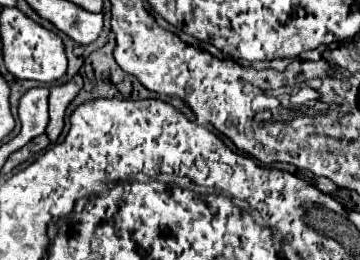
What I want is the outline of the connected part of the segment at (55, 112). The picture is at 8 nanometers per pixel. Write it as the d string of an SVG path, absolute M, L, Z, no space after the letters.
M75 75L69 83L57 85L57 87L51 89L51 95L49 95L49 125L47 125L47 135L49 135L51 143L55 143L57 137L61 135L61 131L65 127L65 111L81 89L83 89L83 77L81 75Z

